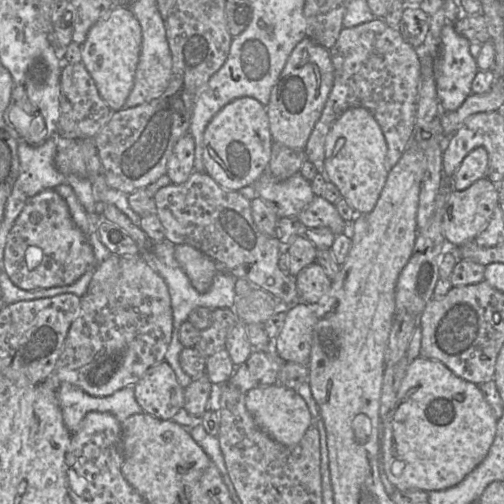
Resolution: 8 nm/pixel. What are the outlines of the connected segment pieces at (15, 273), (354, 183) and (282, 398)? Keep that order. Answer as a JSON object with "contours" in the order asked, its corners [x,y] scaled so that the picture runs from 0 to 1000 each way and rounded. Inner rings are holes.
{"contours":[[[[91,375],[58,393],[34,431],[14,468],[6,526],[8,538],[32,567],[48,575],[77,575],[141,565],[175,534],[190,528],[192,520],[179,478],[143,437],[131,399],[109,375]],[[56,488],[71,488],[81,496],[83,518],[63,536],[56,532],[50,512]]],[[[720,212],[687,218],[661,246],[645,282],[645,343],[681,395],[706,425],[736,421],[764,367],[768,333],[768,284],[740,228]]],[[[556,760],[494,774],[488,780],[488,810],[516,851],[569,885],[589,881],[621,839],[621,827],[599,786]]]]}

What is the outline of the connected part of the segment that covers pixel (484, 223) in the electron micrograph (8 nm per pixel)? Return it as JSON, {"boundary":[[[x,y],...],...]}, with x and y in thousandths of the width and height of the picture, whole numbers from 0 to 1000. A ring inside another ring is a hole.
{"boundary":[[[964,351],[940,361],[919,379],[897,375],[885,397],[877,433],[877,456],[885,476],[901,486],[915,486],[942,476],[970,444],[980,415],[990,407],[988,365],[980,365]]]}

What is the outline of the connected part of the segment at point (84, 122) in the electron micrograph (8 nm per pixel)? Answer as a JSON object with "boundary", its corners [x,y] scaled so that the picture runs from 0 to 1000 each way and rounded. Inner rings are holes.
{"boundary":[[[127,127],[121,143],[119,234],[113,266],[127,276],[187,276],[216,240],[224,218],[198,190],[190,167],[167,127]]]}

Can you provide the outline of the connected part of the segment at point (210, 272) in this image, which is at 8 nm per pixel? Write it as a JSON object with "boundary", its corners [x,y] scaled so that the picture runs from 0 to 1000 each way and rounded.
{"boundary":[[[371,484],[345,490],[345,510],[395,581],[409,581],[431,544],[431,522],[389,492]]]}

